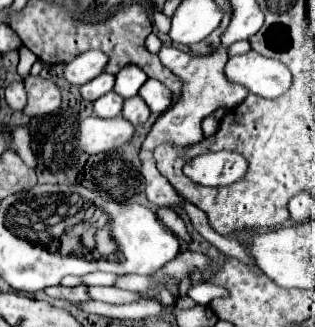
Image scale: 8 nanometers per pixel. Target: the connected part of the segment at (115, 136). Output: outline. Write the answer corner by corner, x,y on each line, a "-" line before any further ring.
90,116
80,122
80,148
86,154
110,152
130,142
132,134
134,126
122,116
116,116
112,120

